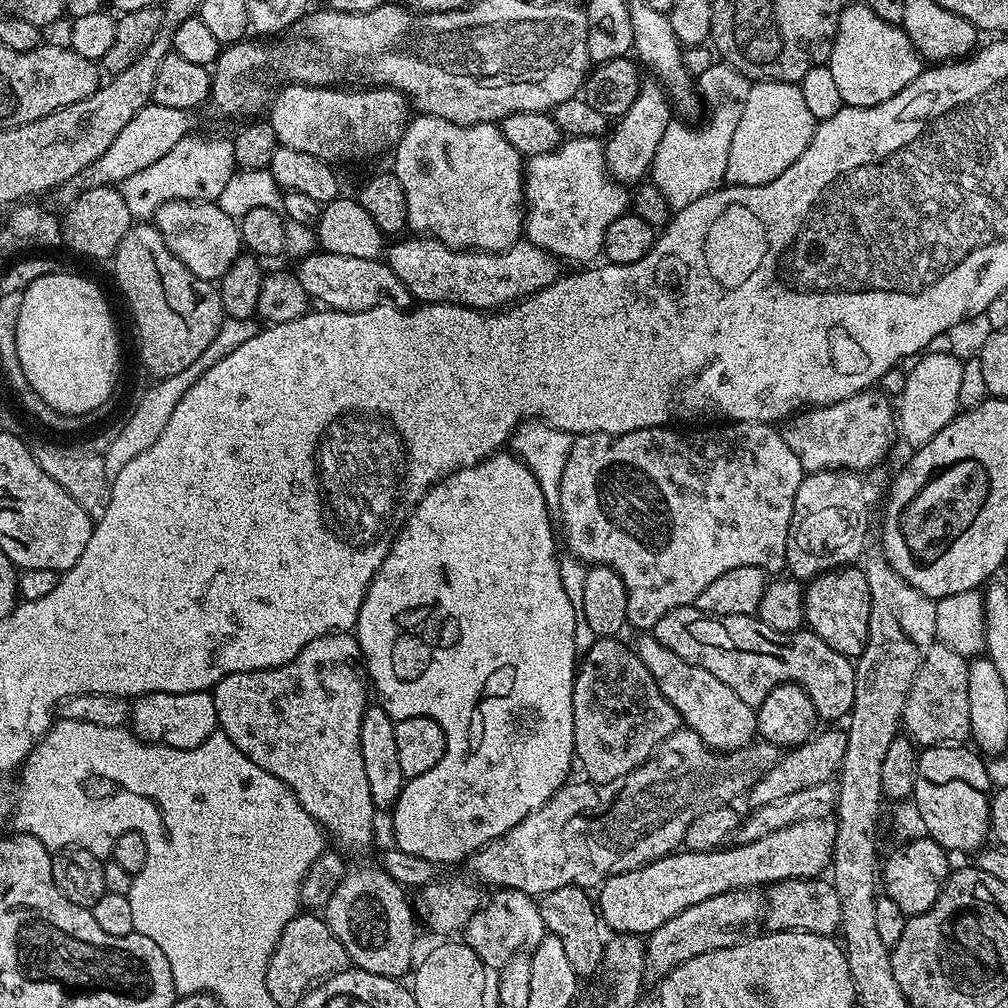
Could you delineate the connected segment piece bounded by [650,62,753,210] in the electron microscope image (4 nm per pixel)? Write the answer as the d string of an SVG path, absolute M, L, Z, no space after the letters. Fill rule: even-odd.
M717 62L698 76L698 88L703 99L712 103L712 117L705 124L691 128L691 123L674 118L658 142L658 154L650 169L650 180L662 190L666 202L674 210L690 206L711 192L717 192L725 183L726 162L730 158L730 142L734 142L734 130L738 130L738 118L746 110L746 98L753 81L731 64ZM704 91L704 92L703 92ZM708 99L708 100L707 100ZM684 123L684 124L683 124Z

